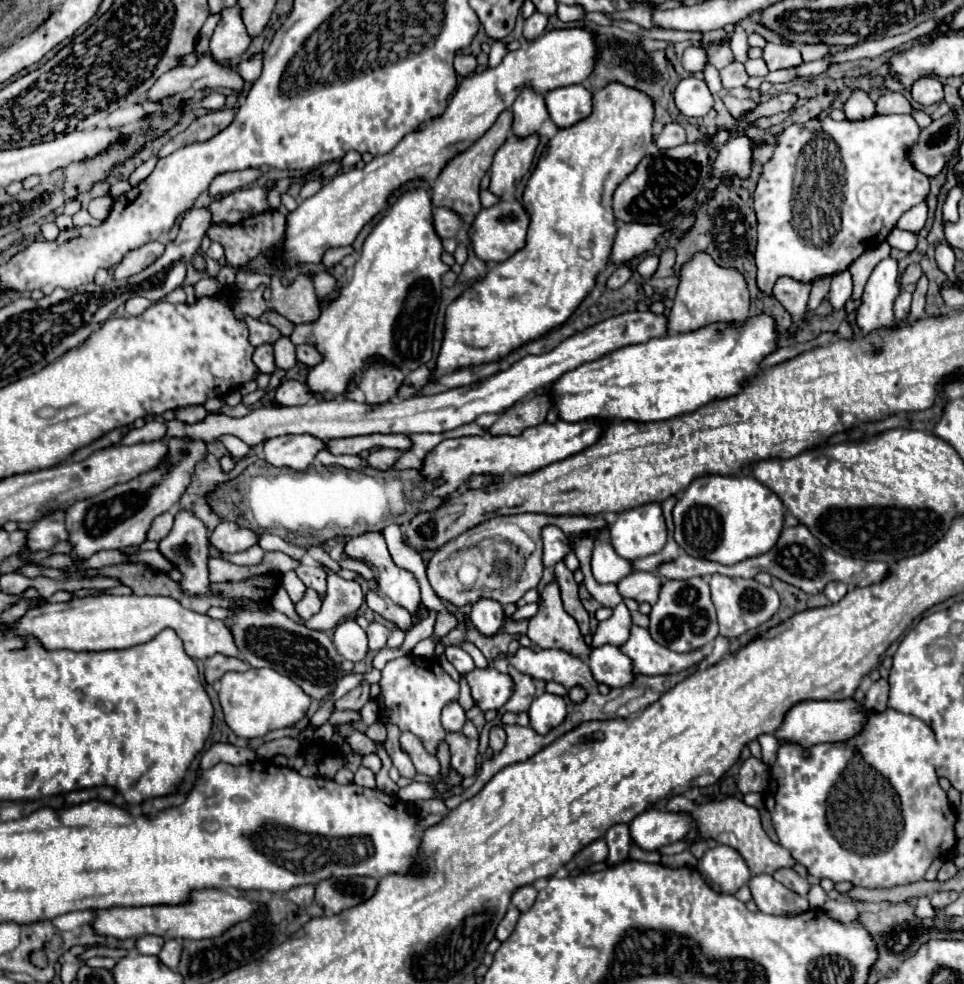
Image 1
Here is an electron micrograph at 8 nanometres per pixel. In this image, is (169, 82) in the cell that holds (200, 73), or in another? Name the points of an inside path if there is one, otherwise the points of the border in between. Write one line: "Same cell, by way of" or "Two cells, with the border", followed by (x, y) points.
Same cell, by way of (184, 76)

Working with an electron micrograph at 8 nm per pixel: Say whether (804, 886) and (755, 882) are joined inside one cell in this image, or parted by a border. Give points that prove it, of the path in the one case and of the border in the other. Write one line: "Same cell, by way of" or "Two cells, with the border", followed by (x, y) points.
Two cells, with the border (772, 876), (784, 887), (806, 897)

